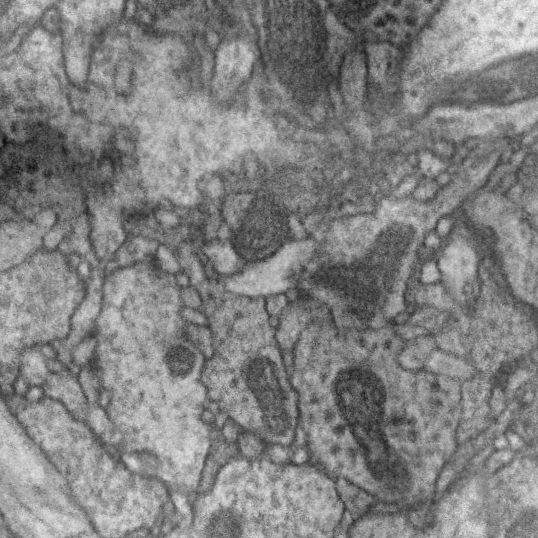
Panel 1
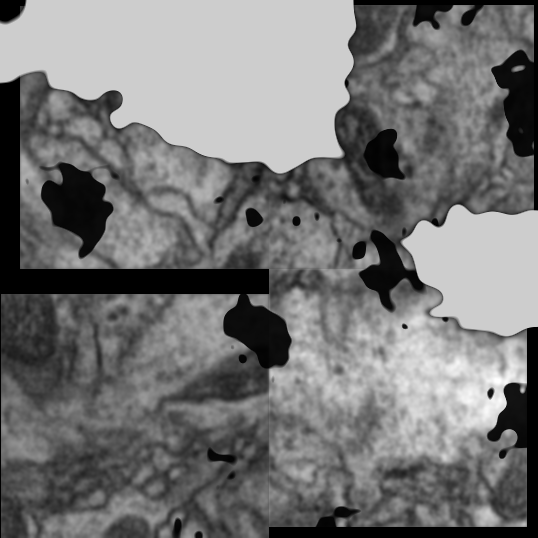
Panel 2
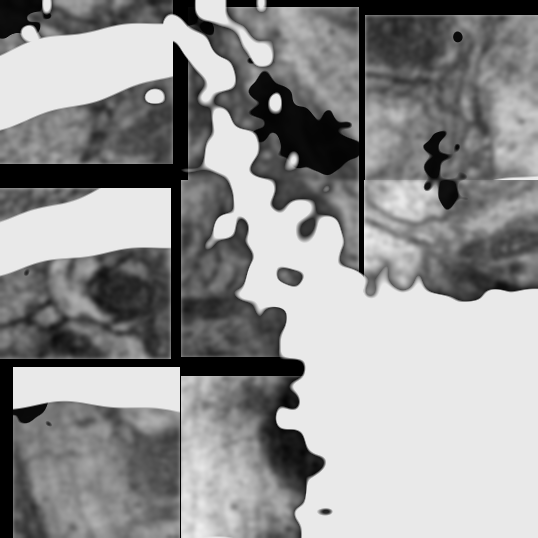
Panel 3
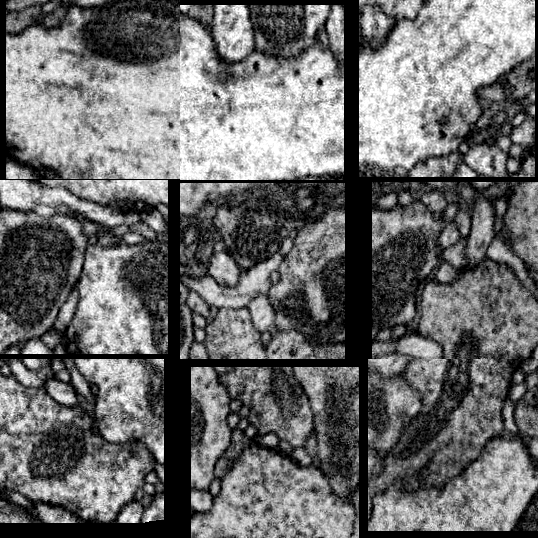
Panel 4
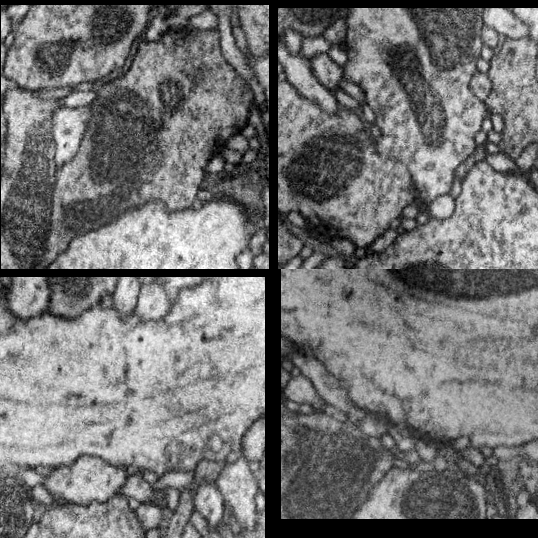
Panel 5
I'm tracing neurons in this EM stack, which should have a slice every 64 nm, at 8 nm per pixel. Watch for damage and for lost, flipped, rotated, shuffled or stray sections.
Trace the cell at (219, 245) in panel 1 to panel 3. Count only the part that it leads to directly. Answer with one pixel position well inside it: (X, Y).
(86, 265)

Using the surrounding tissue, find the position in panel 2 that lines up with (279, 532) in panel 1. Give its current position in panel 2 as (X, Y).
(275, 267)

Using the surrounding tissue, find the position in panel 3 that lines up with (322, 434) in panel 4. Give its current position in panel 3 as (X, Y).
(493, 191)

